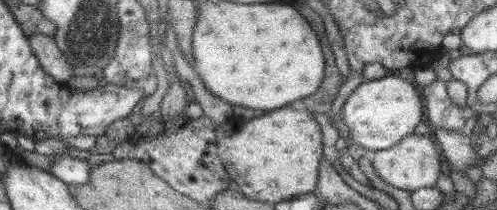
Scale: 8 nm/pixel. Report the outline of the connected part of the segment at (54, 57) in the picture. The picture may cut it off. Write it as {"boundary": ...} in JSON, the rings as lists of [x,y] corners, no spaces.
{"boundary":[[[30,34],[28,43],[41,68],[59,83],[67,82],[72,77],[73,69],[68,64],[62,50],[59,50],[54,37],[44,34]]]}

